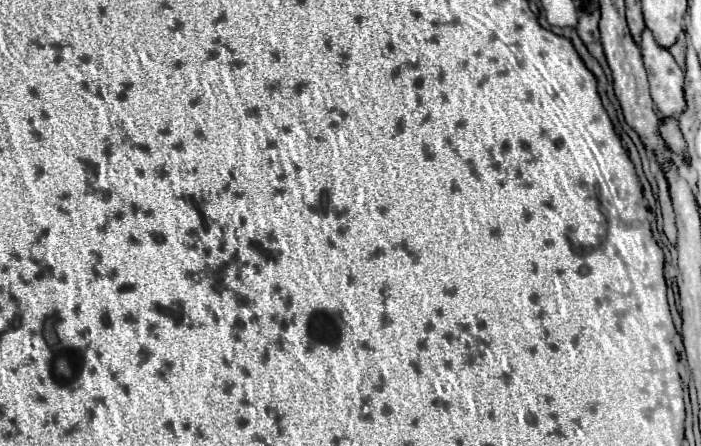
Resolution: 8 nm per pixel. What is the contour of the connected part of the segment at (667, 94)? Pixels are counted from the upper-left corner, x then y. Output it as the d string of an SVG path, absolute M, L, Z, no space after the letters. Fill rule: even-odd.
M644 28L640 38L642 38L640 50L642 50L644 66L648 72L648 80L650 80L650 94L658 106L660 116L666 118L666 116L672 116L684 110L684 92L682 92L684 72L682 68L674 62L672 54L654 40L648 28Z

